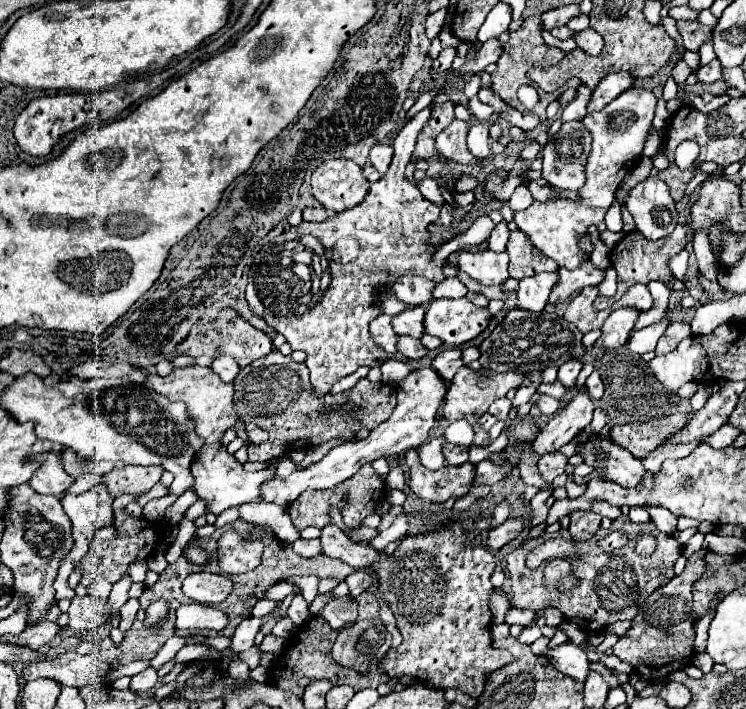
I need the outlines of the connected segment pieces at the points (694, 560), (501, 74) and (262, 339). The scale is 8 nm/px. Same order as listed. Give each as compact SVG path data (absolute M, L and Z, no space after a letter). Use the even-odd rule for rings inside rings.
M700 548L696 554L688 558L682 574L674 576L666 586L650 594L650 598L644 602L644 606L632 622L632 630L628 630L614 646L614 654L650 682L662 680L670 672L686 668L694 658L694 624L698 616L692 610L692 584L698 580L700 574L706 572L706 552L708 548Z
M532 16L532 18L526 18L524 24L520 26L518 32L510 34L510 40L506 44L506 48L502 50L498 62L496 62L496 70L492 72L492 90L496 94L500 94L500 98L510 104L512 108L518 108L518 88L522 84L530 84L530 78L526 76L528 68L534 66L534 64L548 64L546 60L562 60L562 52L554 46L548 46L542 38L542 18L540 16Z
M220 312L214 326L222 336L220 354L232 356L242 368L252 364L256 358L268 356L272 350L270 338L262 330L256 330L246 320L242 320L236 312Z

